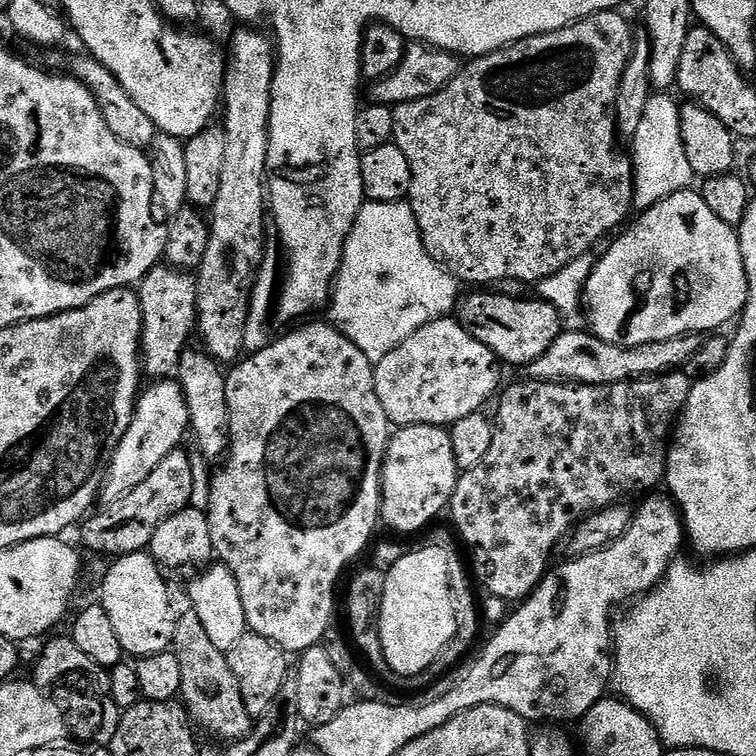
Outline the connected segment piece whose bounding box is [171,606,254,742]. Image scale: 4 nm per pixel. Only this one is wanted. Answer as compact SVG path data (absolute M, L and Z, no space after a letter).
M188 606L177 615L176 629L172 639L171 651L176 653L178 666L182 666L182 686L179 699L197 729L205 728L216 740L235 742L248 735L252 730L254 718L246 710L246 702L242 702L242 690L238 690L238 678L234 678L234 670L230 670L227 655L210 642L206 634L206 626L198 618L198 614Z

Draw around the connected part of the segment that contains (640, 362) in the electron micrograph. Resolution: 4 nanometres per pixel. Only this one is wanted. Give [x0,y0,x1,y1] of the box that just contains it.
[526,330,701,386]

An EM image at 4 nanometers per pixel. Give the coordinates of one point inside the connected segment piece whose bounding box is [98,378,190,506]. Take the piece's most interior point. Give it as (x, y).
(159, 423)

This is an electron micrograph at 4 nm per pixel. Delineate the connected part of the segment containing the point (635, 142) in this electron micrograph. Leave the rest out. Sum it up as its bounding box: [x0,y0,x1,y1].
[630,94,694,209]

